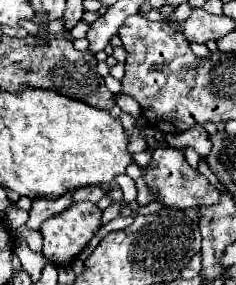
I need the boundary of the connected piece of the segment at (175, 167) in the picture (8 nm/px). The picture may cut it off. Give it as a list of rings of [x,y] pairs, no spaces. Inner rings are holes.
[[[157,148],[152,154],[152,163],[144,169],[144,181],[148,189],[156,195],[156,201],[170,207],[170,209],[190,209],[200,205],[218,203],[218,189],[198,171],[192,169],[183,151],[176,148]]]

